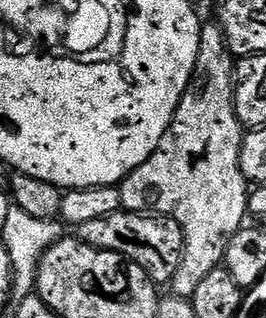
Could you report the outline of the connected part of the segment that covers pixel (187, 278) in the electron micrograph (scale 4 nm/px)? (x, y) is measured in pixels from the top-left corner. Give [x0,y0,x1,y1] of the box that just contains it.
[119,21,250,299]

